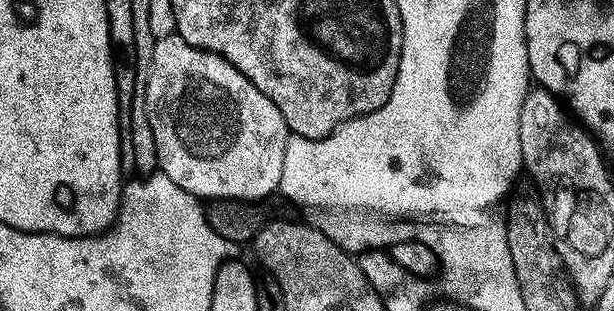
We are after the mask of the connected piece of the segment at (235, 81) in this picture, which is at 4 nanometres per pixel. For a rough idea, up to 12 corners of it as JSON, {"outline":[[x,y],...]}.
{"outline":[[158,38],[158,172],[200,199],[274,194],[279,108],[221,55]]}

